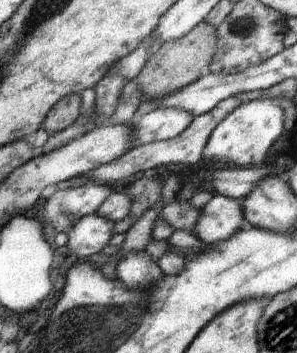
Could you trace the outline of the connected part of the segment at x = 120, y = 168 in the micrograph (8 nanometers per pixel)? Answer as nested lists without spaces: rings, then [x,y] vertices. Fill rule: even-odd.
[[[235,96],[225,98],[219,101],[213,109],[202,113],[201,115],[195,116],[190,124],[177,136],[168,140],[159,140],[154,142],[149,142],[148,144],[137,145],[130,150],[127,150],[121,157],[115,159],[113,163],[98,167],[96,170],[91,171],[85,176],[79,176],[73,179],[68,179],[67,181],[58,183],[54,186],[46,187],[43,190],[42,195],[46,199],[49,199],[56,191],[66,190],[70,187],[77,187],[86,183],[87,180],[99,179],[99,181],[107,181],[108,185],[119,181],[119,179],[127,179],[131,175],[136,175],[137,171],[141,173],[151,172],[153,167],[166,164],[183,164],[183,165],[194,165],[201,158],[201,152],[207,138],[215,125],[217,125],[226,115],[229,115],[236,107],[239,107],[243,102],[237,100]]]

